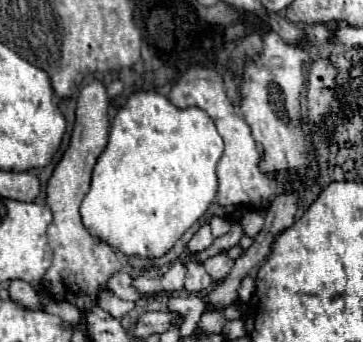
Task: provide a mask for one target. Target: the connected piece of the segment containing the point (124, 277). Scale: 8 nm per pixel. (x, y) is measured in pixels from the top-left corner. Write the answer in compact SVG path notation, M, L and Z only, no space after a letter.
M117 272L117 274L113 274L113 276L109 278L109 282L107 282L107 288L109 288L115 296L119 296L119 298L123 298L123 300L131 300L131 302L135 302L135 300L139 300L139 298L145 298L145 296L151 296L151 294L139 294L139 292L131 286L131 276L129 276L127 272Z

